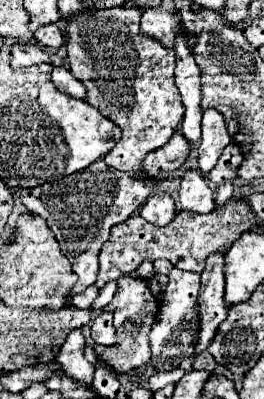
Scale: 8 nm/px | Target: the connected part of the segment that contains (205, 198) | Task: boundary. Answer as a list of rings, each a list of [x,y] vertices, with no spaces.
[[[186,171],[180,183],[180,207],[196,213],[210,213],[214,209],[214,193],[206,179],[196,171]]]

